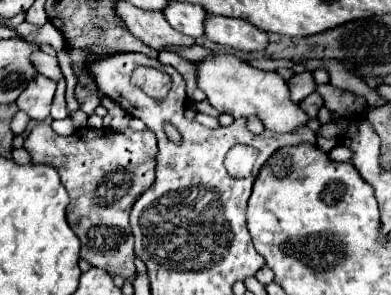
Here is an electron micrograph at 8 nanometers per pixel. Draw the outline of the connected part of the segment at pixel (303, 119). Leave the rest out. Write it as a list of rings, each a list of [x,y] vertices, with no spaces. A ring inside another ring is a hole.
[[[218,54],[216,58],[198,62],[198,88],[206,94],[206,98],[216,110],[226,112],[234,118],[242,118],[242,116],[248,118],[254,114],[262,120],[266,130],[278,134],[296,132],[300,126],[306,126],[310,120],[306,112],[300,108],[300,104],[290,100],[288,84],[280,74],[258,70],[230,54]]]

